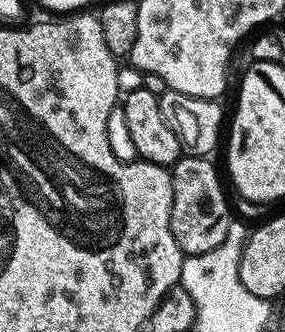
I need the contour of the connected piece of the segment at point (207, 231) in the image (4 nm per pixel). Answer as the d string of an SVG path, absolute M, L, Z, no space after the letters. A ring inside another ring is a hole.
M182 157L171 168L172 176L172 204L170 205L170 229L174 233L174 241L178 241L180 250L185 256L209 253L216 246L223 243L226 237L227 225L230 220L228 214L228 199L224 196L224 187L220 184L220 175L208 157Z

